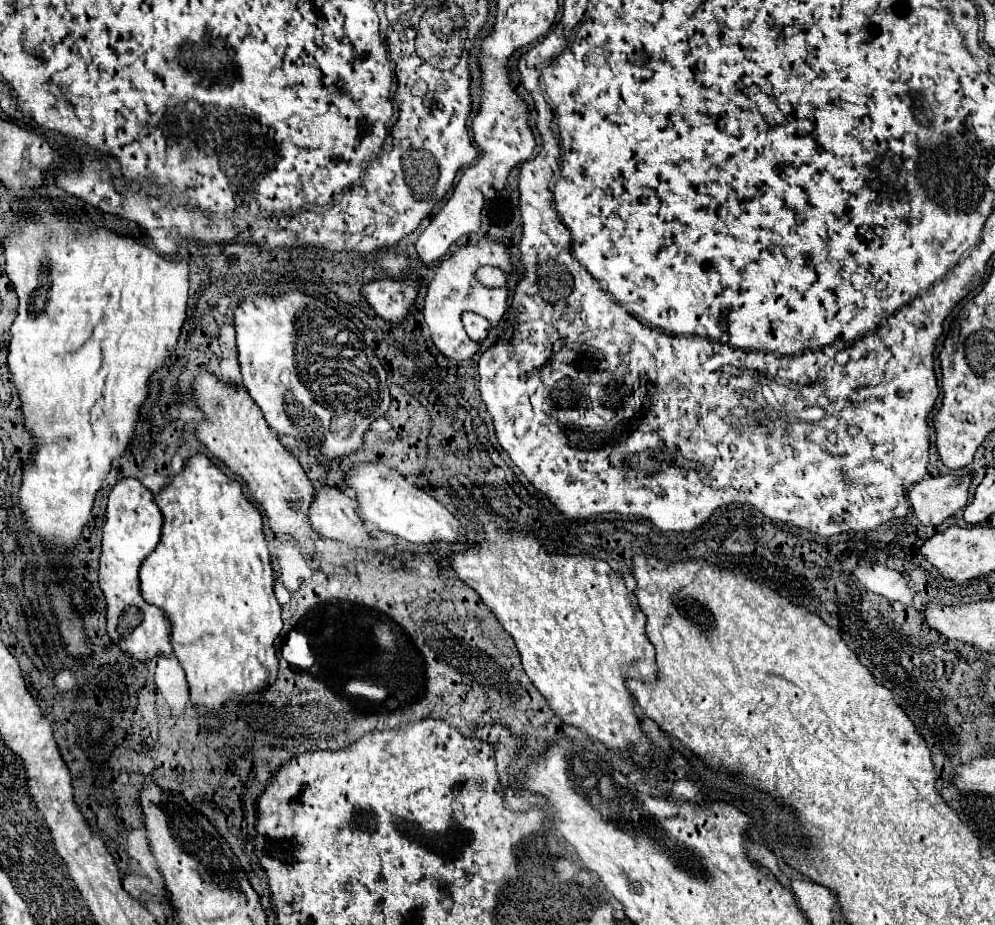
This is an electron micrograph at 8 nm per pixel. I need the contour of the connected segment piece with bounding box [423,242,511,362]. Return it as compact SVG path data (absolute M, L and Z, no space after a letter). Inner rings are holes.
M495 242L495 248L491 248L491 254L479 254L479 258L459 258L459 260L455 260L451 256L445 256L445 258L441 258L433 264L433 278L427 284L423 316L425 316L425 322L429 326L431 340L447 358L453 358L457 362L467 360L481 346L481 344L471 342L467 338L467 332L463 330L463 324L461 324L461 314L463 312L477 312L477 314L485 316L491 322L491 326L495 326L501 320L501 316L505 314L505 308L507 308L507 288L485 288L475 278L477 268L483 266L483 264L491 264L491 266L505 264L505 274L509 274L511 262L509 262L507 246L505 246L505 254L503 254L501 242Z

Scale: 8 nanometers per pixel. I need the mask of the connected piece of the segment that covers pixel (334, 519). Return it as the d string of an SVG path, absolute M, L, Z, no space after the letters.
M323 486L313 494L307 518L317 534L341 540L349 544L353 550L365 550L369 548L369 532L365 530L365 524L359 520L355 506L357 502L349 498L343 490Z

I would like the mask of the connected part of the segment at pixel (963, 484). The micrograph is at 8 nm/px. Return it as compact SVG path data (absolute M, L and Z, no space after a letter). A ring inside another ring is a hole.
M927 476L913 484L907 492L909 502L917 520L923 526L939 526L943 520L953 516L959 508L967 506L969 498L969 476Z

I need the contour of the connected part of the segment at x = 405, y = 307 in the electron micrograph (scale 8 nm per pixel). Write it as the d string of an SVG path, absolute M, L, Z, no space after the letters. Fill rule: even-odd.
M413 276L405 278L403 282L385 278L361 288L371 308L387 322L401 322L407 316L417 296L417 290L419 290L419 282Z

